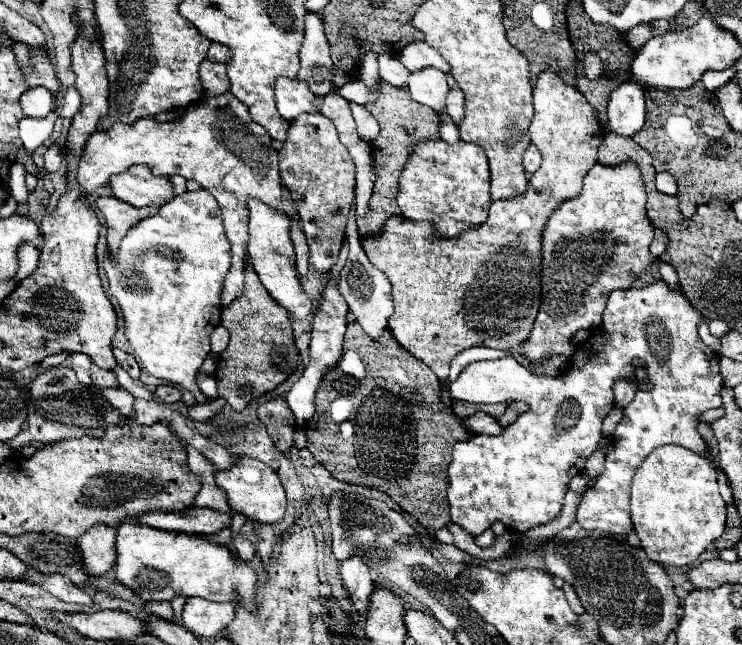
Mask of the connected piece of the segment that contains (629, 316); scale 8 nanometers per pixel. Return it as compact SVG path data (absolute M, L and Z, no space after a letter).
M656 280L646 284L644 288L614 290L608 296L602 328L590 332L590 338L575 349L570 366L562 376L556 378L534 376L524 366L520 366L516 358L506 356L508 352L502 350L474 346L460 352L460 356L456 356L456 360L452 360L450 364L450 378L448 378L452 382L450 396L454 400L484 402L484 404L496 404L504 400L524 400L530 406L530 410L522 414L514 424L504 428L500 436L472 436L466 442L454 444L452 460L448 464L450 518L456 520L456 524L460 524L468 534L472 536L478 534L474 538L478 546L492 546L496 534L490 530L490 526L496 520L504 522L508 530L526 532L528 528L548 524L556 516L560 516L568 482L572 476L583 471L586 458L598 446L602 420L614 408L614 382L620 378L628 380L630 376L634 376L636 366L640 364L646 370L646 380L652 384L652 390L636 392L636 398L624 408L624 420L620 420L620 424L616 426L614 444L612 444L614 452L620 456L612 456L612 454L606 456L604 472L596 478L594 486L588 488L584 500L578 506L578 524L582 528L600 530L614 536L630 534L632 532L630 504L628 504L630 482L636 468L644 462L644 458L652 450L664 444L678 444L708 458L708 462L714 462L706 446L706 440L700 438L700 432L696 428L702 412L706 412L708 408L722 406L722 396L720 396L722 378L718 368L718 354L712 352L698 336L698 324L702 320L704 316L688 302L682 290L672 290L664 280Z

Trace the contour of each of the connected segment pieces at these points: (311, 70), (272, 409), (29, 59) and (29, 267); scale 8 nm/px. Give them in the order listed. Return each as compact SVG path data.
M320 14L306 16L304 44L300 50L298 80L304 80L316 96L326 96L332 90L336 76L334 62L330 58L330 44L324 36Z
M276 396L268 402L262 402L258 406L258 418L266 426L276 448L280 452L288 452L294 442L296 418L294 418L290 406L286 404L284 396Z
M14 42L12 52L16 56L16 62L24 74L24 80L28 86L44 86L50 92L60 90L60 84L54 74L54 66L48 56L48 48L30 48L24 42Z
M22 244L18 248L18 272L16 272L16 276L12 280L22 282L26 276L30 276L32 270L36 268L36 264L38 264L38 256L40 256L40 250L36 246Z

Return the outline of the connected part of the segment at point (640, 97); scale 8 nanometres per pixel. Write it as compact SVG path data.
M634 82L618 86L608 102L608 128L624 136L634 136L644 126L644 90Z

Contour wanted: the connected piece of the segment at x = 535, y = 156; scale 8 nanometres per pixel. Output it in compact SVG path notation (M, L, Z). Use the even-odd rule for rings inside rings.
M528 146L528 150L524 152L524 168L526 168L526 172L528 174L532 174L532 172L536 172L538 168L540 168L540 164L542 164L542 156L540 156L540 150L536 148L536 146Z

